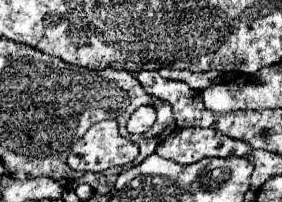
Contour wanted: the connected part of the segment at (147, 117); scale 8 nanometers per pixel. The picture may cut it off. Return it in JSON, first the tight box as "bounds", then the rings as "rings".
{"bounds":[126,105,156,133],"rings":[[[144,105],[144,107],[138,107],[132,115],[130,115],[130,119],[128,119],[128,125],[126,125],[126,129],[128,129],[128,133],[146,133],[152,125],[154,125],[154,121],[156,121],[156,111],[154,111],[154,107],[152,105]]]}

